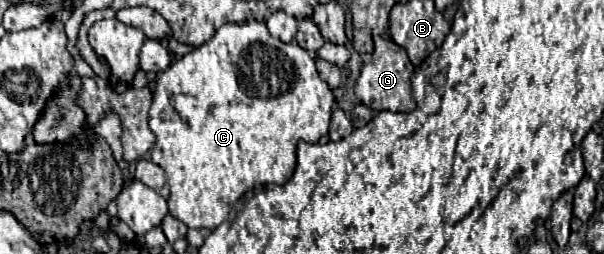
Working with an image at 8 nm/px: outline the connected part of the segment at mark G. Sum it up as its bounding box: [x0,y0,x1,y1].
[355,36,415,112]

